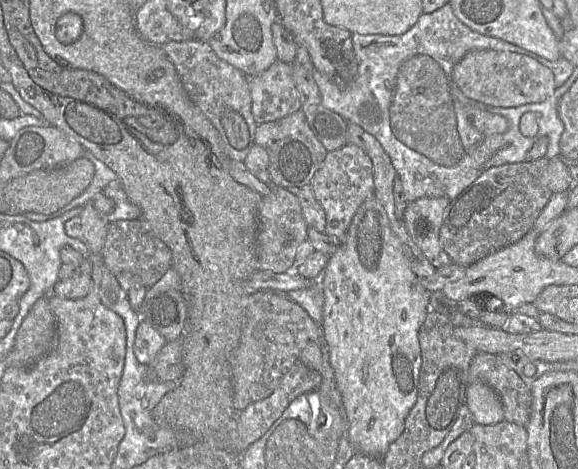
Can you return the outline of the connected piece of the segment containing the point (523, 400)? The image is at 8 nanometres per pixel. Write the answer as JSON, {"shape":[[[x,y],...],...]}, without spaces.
{"shape":[[[475,354],[470,363],[468,383],[476,382],[487,384],[497,392],[503,405],[504,420],[526,427],[531,413],[531,389],[498,355]]]}

